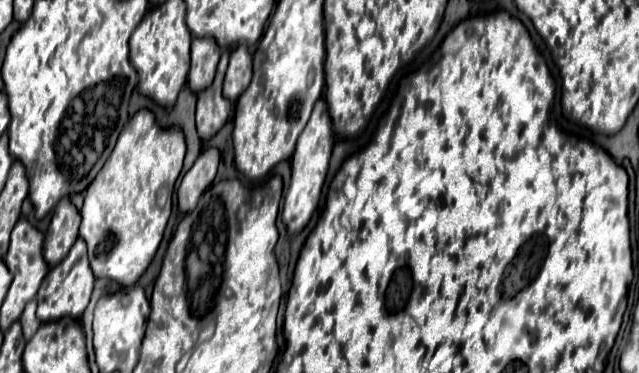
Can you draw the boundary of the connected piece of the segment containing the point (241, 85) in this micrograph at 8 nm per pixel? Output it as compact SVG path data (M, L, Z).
M241 44L239 48L231 52L231 60L229 60L229 68L227 68L225 84L223 84L223 94L231 102L237 102L237 98L249 86L251 74L253 74L253 60L247 46Z

